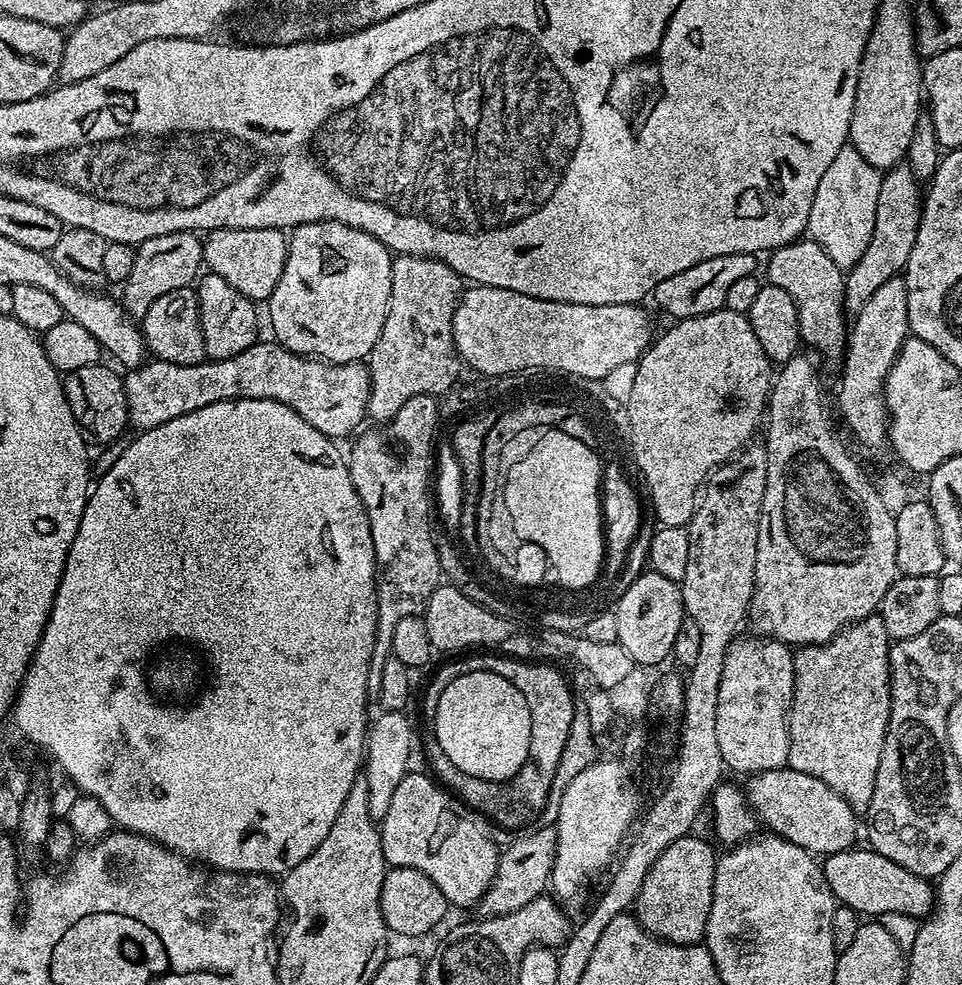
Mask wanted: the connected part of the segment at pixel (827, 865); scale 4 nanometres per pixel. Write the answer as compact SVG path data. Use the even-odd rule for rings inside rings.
M861 846L835 852L833 856L823 857L822 867L830 890L836 895L843 907L853 908L864 918L879 918L882 914L906 914L917 918L932 915L938 899L937 893L930 885L929 877L919 876L890 858L872 851L871 847Z

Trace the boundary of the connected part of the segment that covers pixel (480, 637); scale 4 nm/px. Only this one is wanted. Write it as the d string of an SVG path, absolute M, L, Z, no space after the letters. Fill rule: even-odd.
M447 582L441 583L434 594L430 594L430 602L424 607L422 615L426 630L430 633L430 642L437 653L460 654L465 650L479 649L479 644L500 646L510 636L509 620L475 604L467 597L466 591L459 592L454 585Z

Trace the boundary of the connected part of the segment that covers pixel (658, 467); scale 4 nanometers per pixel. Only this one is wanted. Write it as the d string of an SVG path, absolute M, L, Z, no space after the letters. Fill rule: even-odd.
M722 307L698 318L675 321L671 326L661 336L659 333L636 361L637 374L627 407L632 435L630 456L636 459L648 483L652 508L661 525L682 528L696 513L698 497L708 477L741 451L755 437L752 435L756 427L761 427L774 368L743 312Z

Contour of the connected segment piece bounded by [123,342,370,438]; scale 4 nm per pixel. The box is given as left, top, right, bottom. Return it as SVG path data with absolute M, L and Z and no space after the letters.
M257 342L254 346L242 350L242 354L234 354L234 358L221 360L206 358L202 363L190 366L178 366L174 362L152 358L140 364L139 367L131 369L123 377L123 382L126 390L128 423L140 432L150 430L154 426L162 426L162 422L170 422L170 418L178 418L182 414L202 410L202 406L210 406L214 402L262 398L290 406L290 410L306 418L306 422L310 422L310 426L314 426L314 430L322 434L333 438L348 435L351 437L365 423L363 420L366 420L370 394L368 370L363 363L330 364L327 360L299 356L297 352L291 352L290 349L283 348L281 344L275 342L269 342L269 344Z

